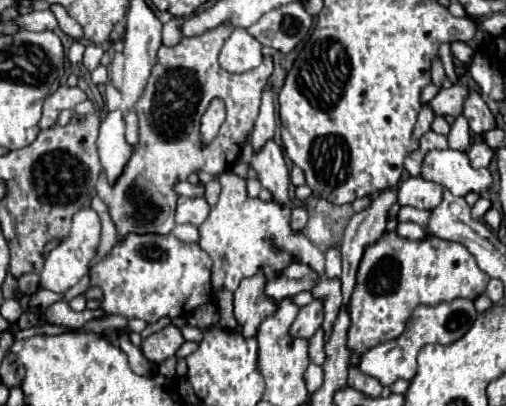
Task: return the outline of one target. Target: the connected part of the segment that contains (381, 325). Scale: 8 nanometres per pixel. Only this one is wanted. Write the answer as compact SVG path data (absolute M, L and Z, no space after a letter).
M396 232L384 234L378 244L366 248L350 298L352 326L348 332L348 350L352 364L358 364L358 356L362 356L366 348L398 338L416 306L434 306L454 298L474 300L484 294L488 280L490 276L478 268L474 256L470 256L462 244L450 244L436 236L428 236L424 242L412 242L400 238Z

